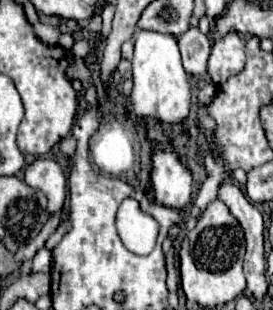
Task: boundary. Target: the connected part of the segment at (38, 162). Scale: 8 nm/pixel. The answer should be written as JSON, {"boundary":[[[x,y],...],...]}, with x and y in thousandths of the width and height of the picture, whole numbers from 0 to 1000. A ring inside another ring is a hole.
{"boundary":[[[125,513],[88,552],[88,584],[168,623],[183,687],[227,674],[242,642],[242,571],[198,513]]]}

